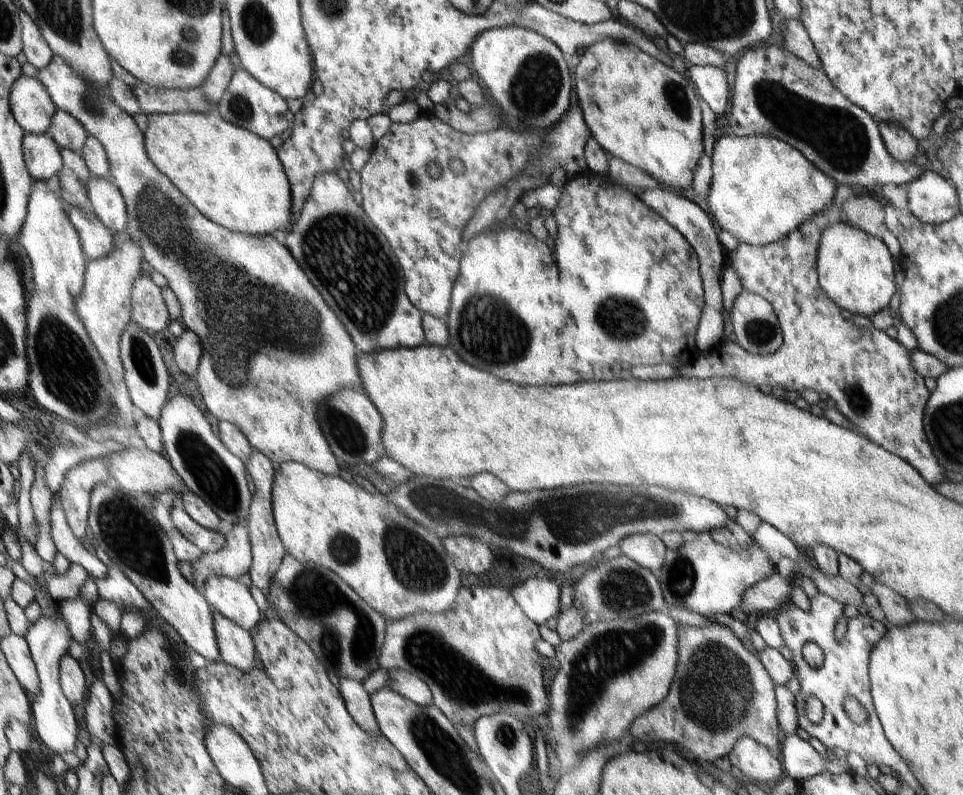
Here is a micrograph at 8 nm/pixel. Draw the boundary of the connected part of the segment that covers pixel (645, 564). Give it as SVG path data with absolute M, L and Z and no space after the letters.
M633 534L623 538L618 546L621 554L631 558L646 570L656 573L664 564L666 545L655 534Z

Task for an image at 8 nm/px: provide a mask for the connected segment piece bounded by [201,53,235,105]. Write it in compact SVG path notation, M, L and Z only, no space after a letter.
M220 53L216 59L210 74L201 84L202 92L206 96L206 100L210 100L212 104L218 104L220 98L227 92L231 78L233 77L234 62L230 62L230 56Z

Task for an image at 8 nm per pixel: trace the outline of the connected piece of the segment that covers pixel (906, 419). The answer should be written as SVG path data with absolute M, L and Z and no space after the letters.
M812 218L805 220L800 228L796 228L778 242L766 246L752 246L739 242L736 250L727 251L726 261L732 264L743 288L759 294L773 306L783 332L782 346L772 354L756 355L750 354L738 343L728 340L698 359L694 359L692 363L680 366L679 374L696 379L730 376L740 378L740 382L748 382L750 386L756 386L756 388L782 386L786 390L798 390L800 393L807 388L818 391L824 397L830 397L836 402L835 408L853 424L860 435L903 458L928 484L935 486L945 482L944 472L947 470L944 470L944 466L940 466L938 459L932 454L932 447L927 441L923 427L924 411L931 395L924 383L925 378L912 368L911 352L898 340L892 339L886 331L878 330L873 326L862 328L850 320L845 320L840 314L841 308L838 308L836 303L824 294L824 290L818 284L816 272L821 234L820 226Z

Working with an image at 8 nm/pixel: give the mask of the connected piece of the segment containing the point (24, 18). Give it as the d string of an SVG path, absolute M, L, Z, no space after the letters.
M22 9L18 10L17 15L22 27L22 52L24 52L27 62L32 64L32 66L36 66L38 70L48 66L52 62L54 54L48 43L44 40L37 24Z

